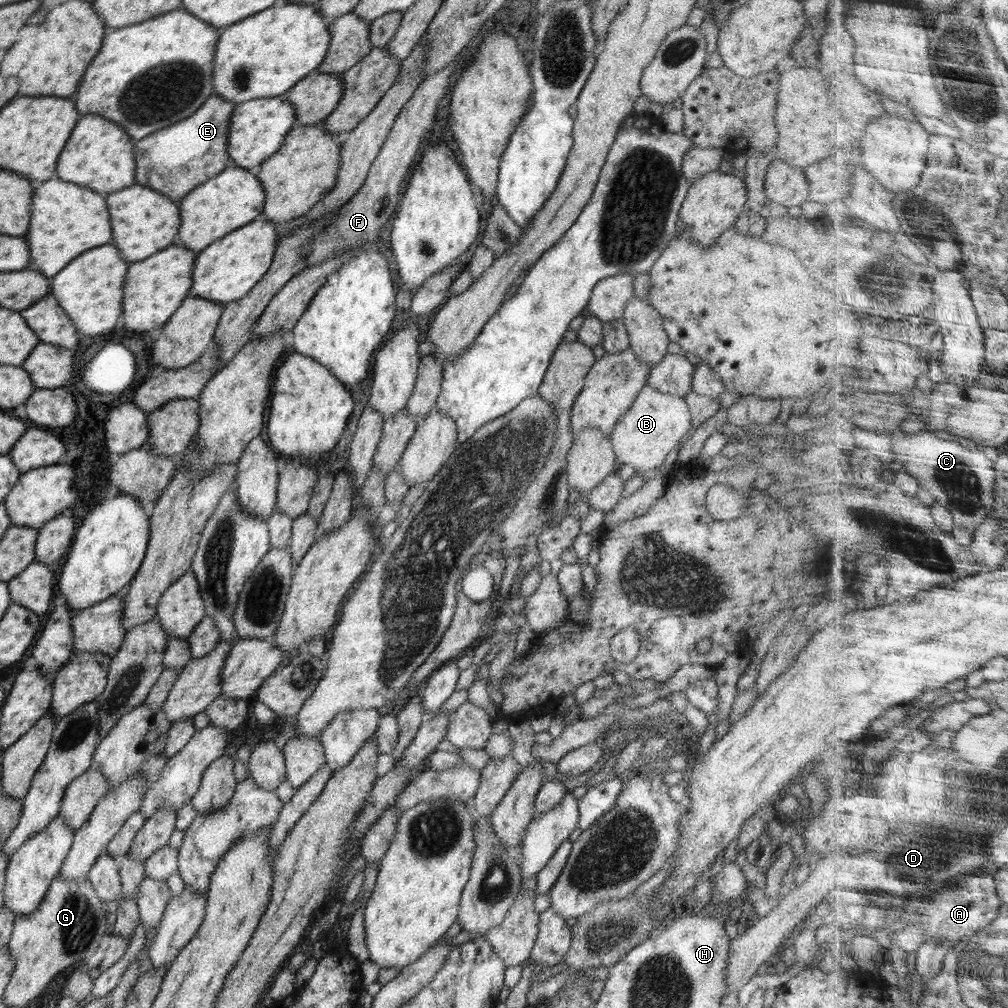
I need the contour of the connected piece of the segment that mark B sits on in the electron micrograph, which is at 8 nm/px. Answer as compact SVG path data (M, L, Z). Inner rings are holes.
M646 384L639 390L632 407L620 418L608 438L616 459L622 465L628 465L637 472L654 470L664 464L668 452L680 446L680 439L685 438L692 425L692 416L684 398L663 394Z

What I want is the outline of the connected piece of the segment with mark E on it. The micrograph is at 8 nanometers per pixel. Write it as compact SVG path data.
M212 94L188 118L141 138L134 145L135 184L152 188L178 203L196 186L230 165L228 133L230 115L237 104Z

